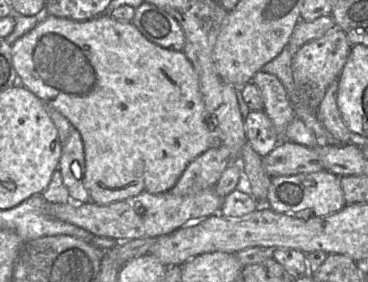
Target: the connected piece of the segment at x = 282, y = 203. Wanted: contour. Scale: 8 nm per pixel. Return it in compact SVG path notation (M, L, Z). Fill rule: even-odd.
M324 169L313 173L273 177L271 178L266 205L279 213L310 211L314 216L334 214L347 205L340 178Z

